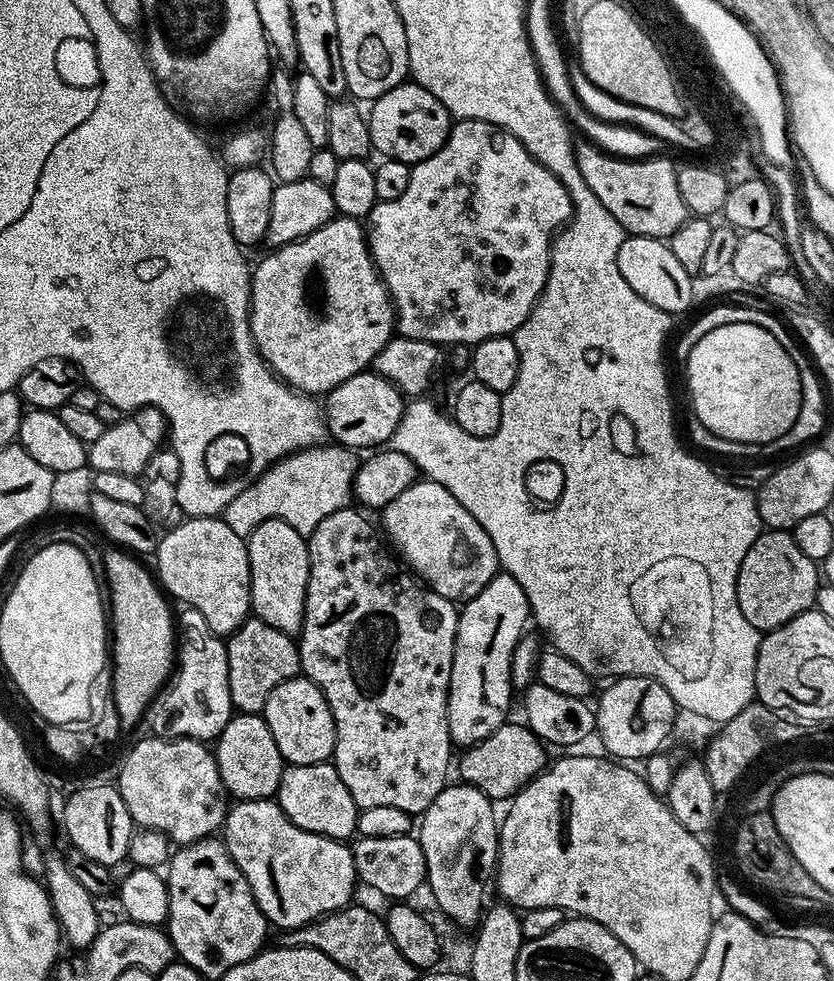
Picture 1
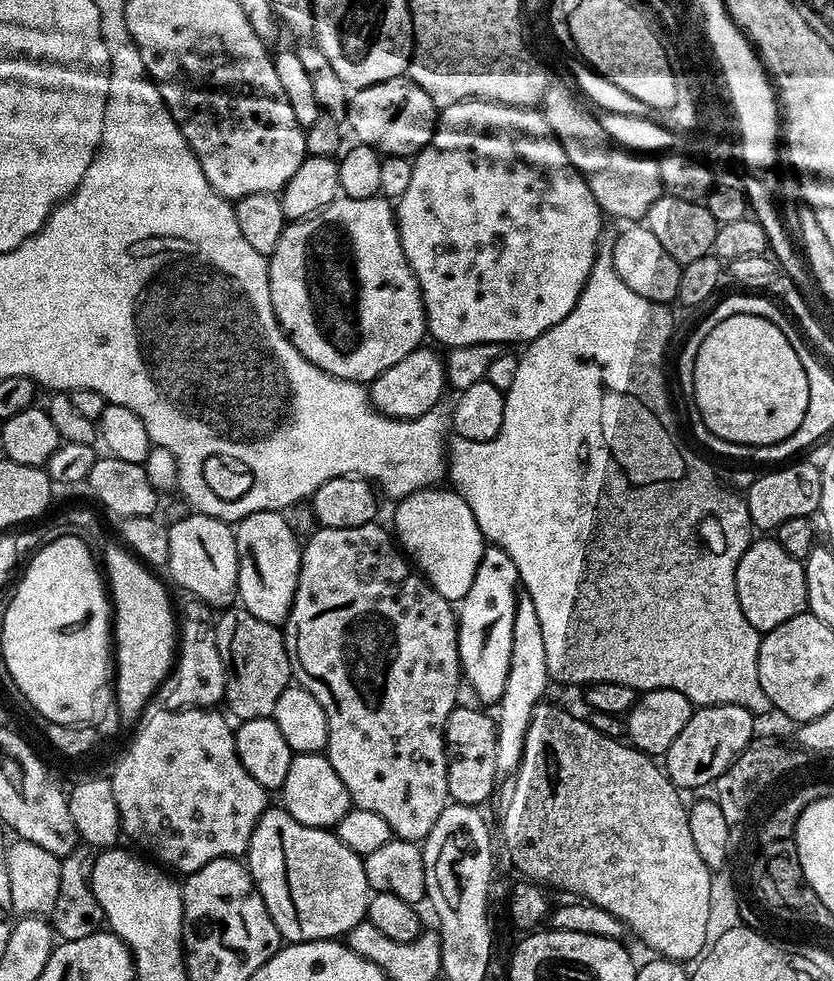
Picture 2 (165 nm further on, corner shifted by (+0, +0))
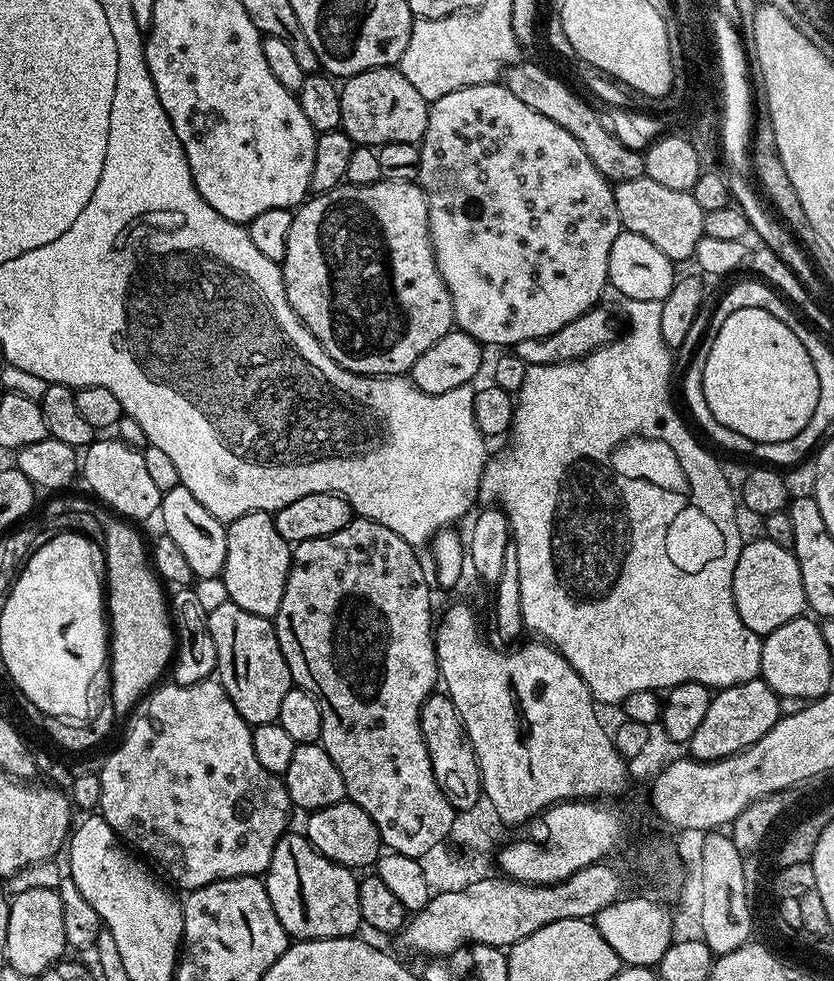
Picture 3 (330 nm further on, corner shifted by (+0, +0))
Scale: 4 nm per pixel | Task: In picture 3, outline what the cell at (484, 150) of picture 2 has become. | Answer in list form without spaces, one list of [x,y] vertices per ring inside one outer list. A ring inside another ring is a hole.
[[[497,82],[466,86],[462,90],[454,90],[442,98],[431,101],[426,134],[419,146],[418,183],[428,199],[428,236],[432,240],[432,253],[436,259],[438,274],[442,274],[446,290],[450,290],[452,318],[459,331],[470,334],[470,338],[485,346],[491,344],[514,346],[518,342],[526,342],[526,338],[542,338],[546,334],[554,334],[554,330],[562,330],[562,326],[574,322],[574,318],[586,314],[601,303],[600,295],[608,284],[610,246],[614,246],[614,238],[618,238],[622,231],[616,194],[613,185],[596,169],[594,162],[586,158],[586,150],[582,150],[578,138],[574,138],[570,130],[562,130],[562,126],[558,126],[558,122],[550,122],[546,114],[530,110],[530,106],[522,102],[522,98],[510,94],[510,90],[503,83]]]

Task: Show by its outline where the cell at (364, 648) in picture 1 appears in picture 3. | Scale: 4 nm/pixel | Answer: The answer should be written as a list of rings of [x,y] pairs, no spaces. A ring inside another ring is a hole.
[[[354,518],[342,530],[329,536],[319,536],[304,540],[292,550],[292,565],[286,578],[286,590],[282,594],[282,606],[278,606],[274,617],[278,646],[282,646],[282,654],[286,658],[286,666],[290,666],[292,683],[297,688],[306,690],[318,702],[318,710],[322,710],[322,730],[319,743],[330,754],[334,766],[338,766],[338,774],[342,774],[344,794],[352,803],[357,804],[378,826],[380,843],[385,849],[418,857],[432,846],[445,843],[448,832],[453,831],[457,815],[455,808],[450,806],[446,794],[438,786],[434,778],[434,770],[430,766],[430,754],[426,750],[426,742],[420,729],[420,711],[428,696],[433,695],[438,684],[436,666],[436,637],[434,635],[434,616],[432,620],[432,592],[428,589],[430,576],[424,573],[420,560],[416,557],[417,549],[407,544],[394,530],[386,530],[386,526],[378,526],[373,520]]]

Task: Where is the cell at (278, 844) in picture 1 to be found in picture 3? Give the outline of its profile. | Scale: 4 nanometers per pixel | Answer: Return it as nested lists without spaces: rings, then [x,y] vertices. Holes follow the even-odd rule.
[[[292,830],[280,837],[274,846],[274,854],[270,858],[270,866],[266,873],[266,887],[270,894],[270,902],[274,906],[274,914],[278,914],[278,922],[282,922],[289,937],[297,941],[333,940],[339,936],[353,935],[357,931],[355,928],[359,929],[362,924],[358,910],[357,873],[326,858],[310,843],[307,836],[296,832]]]

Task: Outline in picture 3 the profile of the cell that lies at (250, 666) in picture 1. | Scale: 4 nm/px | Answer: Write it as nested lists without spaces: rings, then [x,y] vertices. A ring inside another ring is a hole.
[[[231,602],[223,603],[208,614],[208,629],[216,647],[215,675],[230,702],[234,702],[234,710],[248,725],[275,724],[280,718],[282,698],[294,687],[290,666],[286,666],[282,646],[278,646],[276,625],[267,616],[250,614],[250,610]]]

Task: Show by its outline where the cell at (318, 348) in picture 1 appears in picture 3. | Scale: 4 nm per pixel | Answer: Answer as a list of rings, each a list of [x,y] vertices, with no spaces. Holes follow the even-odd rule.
[[[381,179],[377,184],[339,184],[334,190],[321,192],[305,199],[292,212],[290,222],[290,234],[286,238],[286,254],[282,261],[284,273],[284,289],[290,306],[298,314],[298,318],[318,338],[318,342],[334,358],[338,366],[342,366],[348,372],[356,372],[360,376],[398,376],[407,373],[430,350],[430,346],[437,344],[441,338],[453,331],[452,299],[450,290],[446,290],[446,282],[442,282],[442,274],[438,274],[436,259],[432,253],[432,240],[428,236],[428,199],[419,183],[407,180]]]

